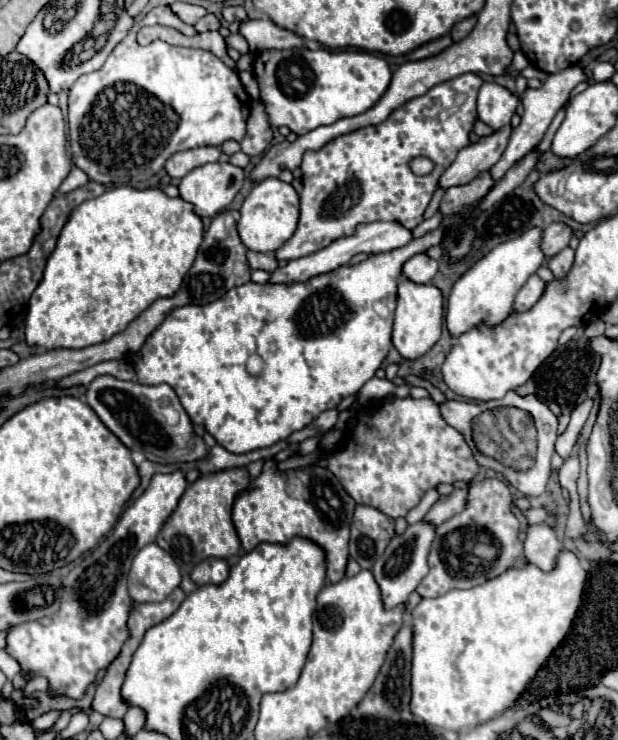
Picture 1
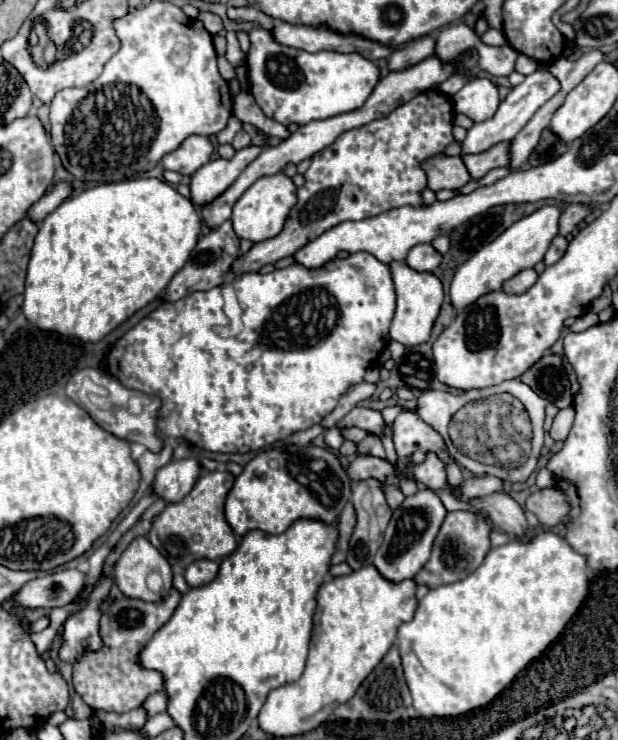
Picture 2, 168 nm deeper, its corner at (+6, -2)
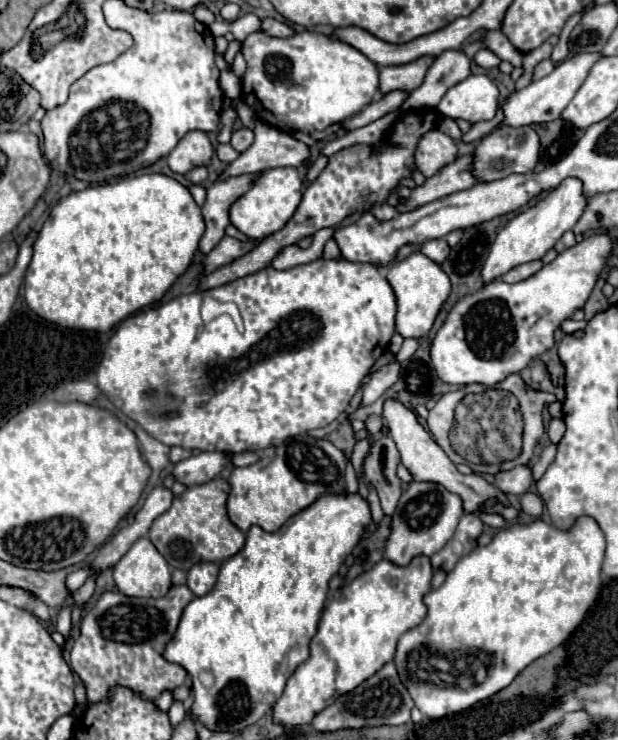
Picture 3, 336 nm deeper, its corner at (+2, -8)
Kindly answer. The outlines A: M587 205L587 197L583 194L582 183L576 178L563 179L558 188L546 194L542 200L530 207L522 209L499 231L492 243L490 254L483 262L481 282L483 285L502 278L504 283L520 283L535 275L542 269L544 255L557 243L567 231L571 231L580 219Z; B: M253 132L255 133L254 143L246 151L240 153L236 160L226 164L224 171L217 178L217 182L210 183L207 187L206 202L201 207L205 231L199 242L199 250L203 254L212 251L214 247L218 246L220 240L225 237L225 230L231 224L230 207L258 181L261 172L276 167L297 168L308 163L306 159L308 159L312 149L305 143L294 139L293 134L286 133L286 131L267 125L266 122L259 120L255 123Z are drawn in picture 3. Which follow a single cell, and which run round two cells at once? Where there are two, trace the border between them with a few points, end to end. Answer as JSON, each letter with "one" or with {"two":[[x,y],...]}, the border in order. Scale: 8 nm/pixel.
{"A":{"two":[[540,260],[534,259],[518,264],[500,277]]},"B":{"two":[[260,173],[238,174],[217,181]]}}

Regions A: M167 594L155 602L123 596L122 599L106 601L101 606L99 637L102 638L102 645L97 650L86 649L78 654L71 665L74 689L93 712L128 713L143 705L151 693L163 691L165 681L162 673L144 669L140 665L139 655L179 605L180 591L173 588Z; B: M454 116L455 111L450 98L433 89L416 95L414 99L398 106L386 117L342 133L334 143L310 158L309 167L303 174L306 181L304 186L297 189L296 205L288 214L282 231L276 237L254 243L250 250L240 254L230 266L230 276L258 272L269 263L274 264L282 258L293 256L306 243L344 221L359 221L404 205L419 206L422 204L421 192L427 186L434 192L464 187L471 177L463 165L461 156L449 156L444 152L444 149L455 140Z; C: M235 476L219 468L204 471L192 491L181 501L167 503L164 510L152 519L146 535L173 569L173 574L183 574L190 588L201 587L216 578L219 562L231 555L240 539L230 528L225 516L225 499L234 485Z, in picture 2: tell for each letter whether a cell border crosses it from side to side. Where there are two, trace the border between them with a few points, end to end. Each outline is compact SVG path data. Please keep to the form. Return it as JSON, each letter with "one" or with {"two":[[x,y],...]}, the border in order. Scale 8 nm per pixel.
{"A":"one","B":{"two":[[443,152],[432,153],[421,164],[428,185]]},"C":{"two":[[219,561],[217,559],[199,558],[194,560],[183,573]]}}

